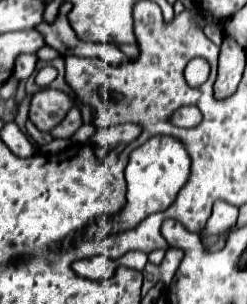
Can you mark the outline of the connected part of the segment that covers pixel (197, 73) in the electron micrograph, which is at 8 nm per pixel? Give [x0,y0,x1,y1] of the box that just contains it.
[184,57,210,87]

